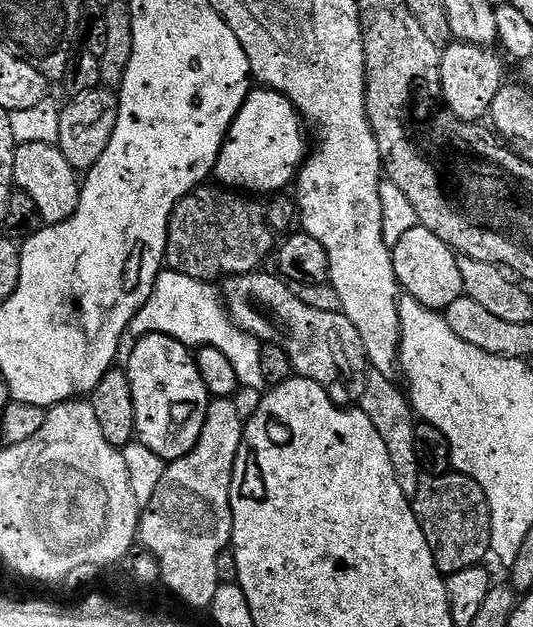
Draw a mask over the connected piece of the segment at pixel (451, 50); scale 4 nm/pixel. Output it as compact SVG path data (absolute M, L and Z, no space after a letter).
M451 42L442 51L440 77L444 84L444 103L450 112L465 123L478 123L485 120L490 113L492 101L496 101L496 93L504 86L502 79L506 75L506 67L502 64L503 56L497 50L476 43Z

